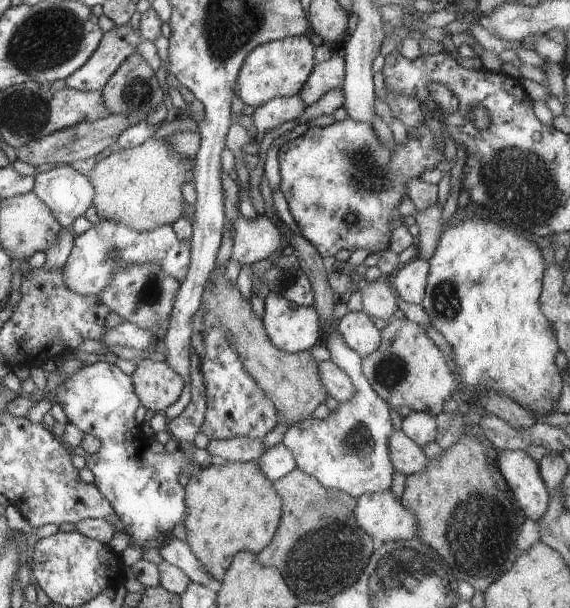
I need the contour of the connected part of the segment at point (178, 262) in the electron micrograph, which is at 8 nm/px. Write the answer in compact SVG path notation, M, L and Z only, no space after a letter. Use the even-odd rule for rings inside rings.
M101 219L85 234L74 239L74 245L67 259L64 283L78 295L98 296L110 281L111 273L119 267L130 264L155 263L174 276L179 282L185 279L191 264L190 245L179 240L171 225L163 225L154 231L137 232L125 225Z

